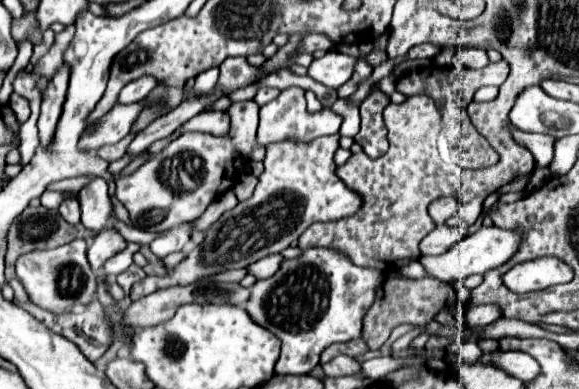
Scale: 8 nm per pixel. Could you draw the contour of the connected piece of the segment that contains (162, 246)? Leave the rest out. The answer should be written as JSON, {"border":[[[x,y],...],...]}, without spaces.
{"border":[[[180,224],[176,228],[172,228],[166,236],[162,238],[156,238],[152,244],[150,244],[150,250],[154,252],[154,256],[158,258],[164,258],[172,252],[180,252],[188,242],[190,242],[190,226],[188,224]]]}

